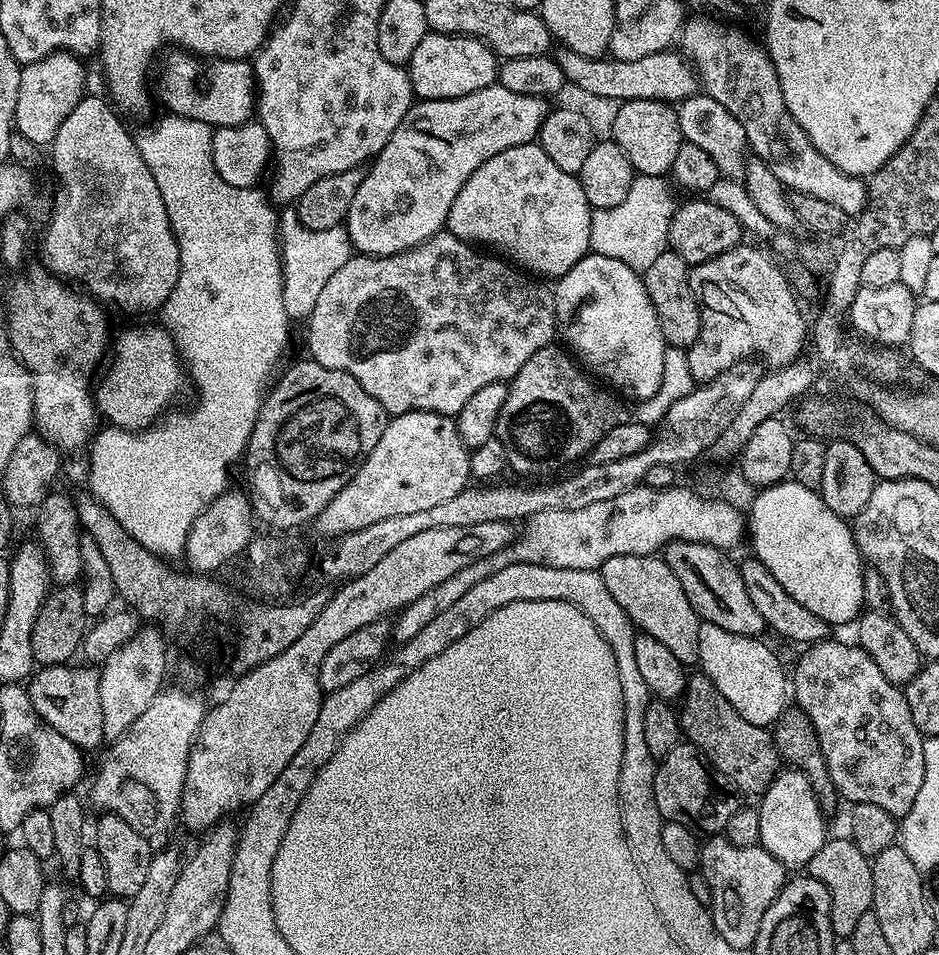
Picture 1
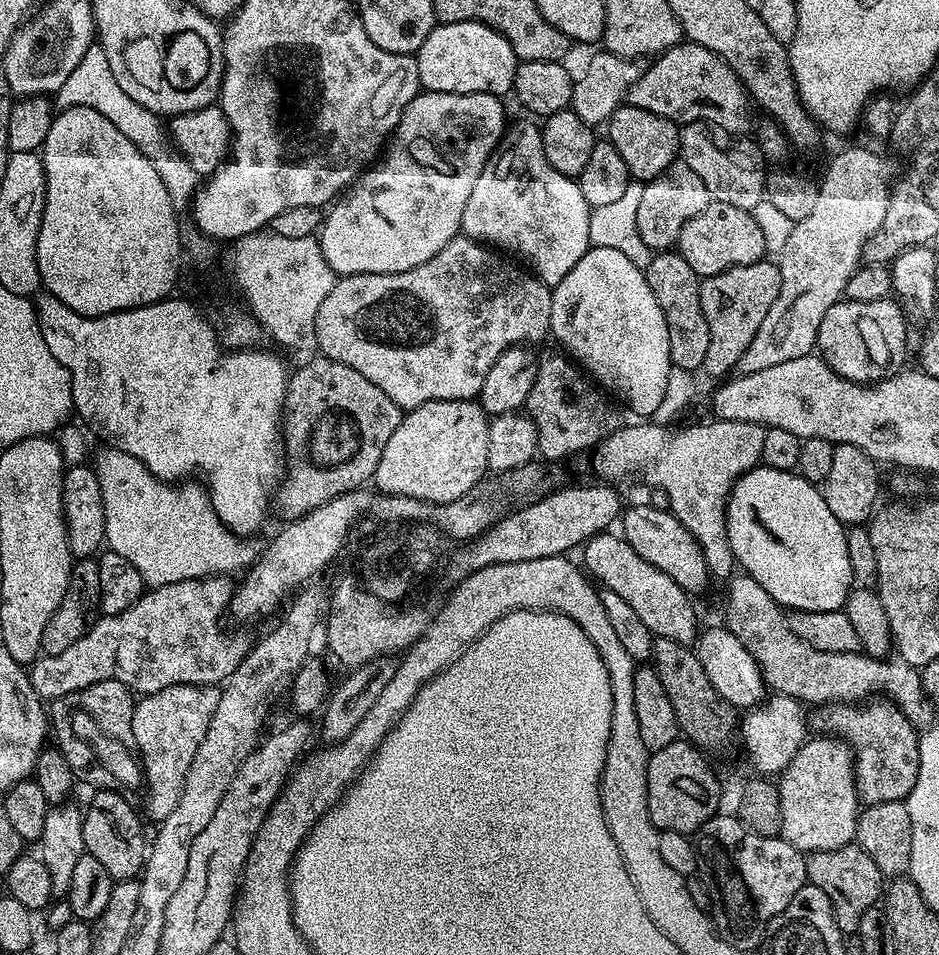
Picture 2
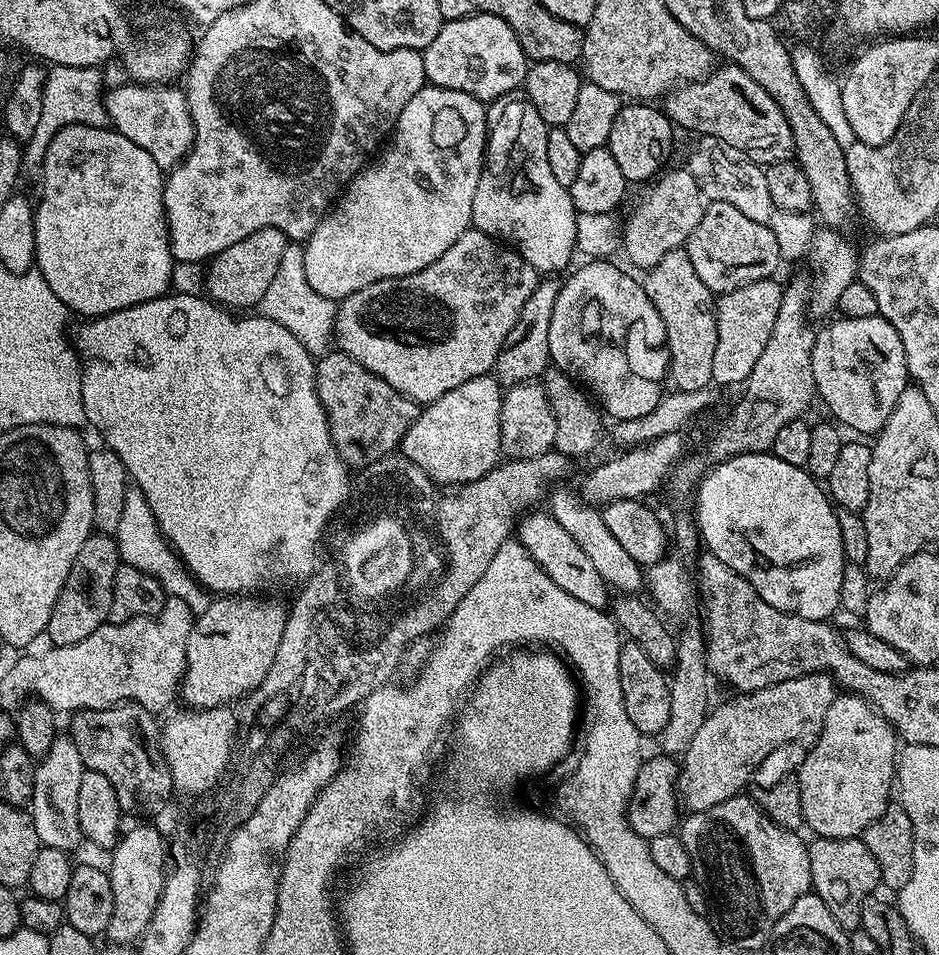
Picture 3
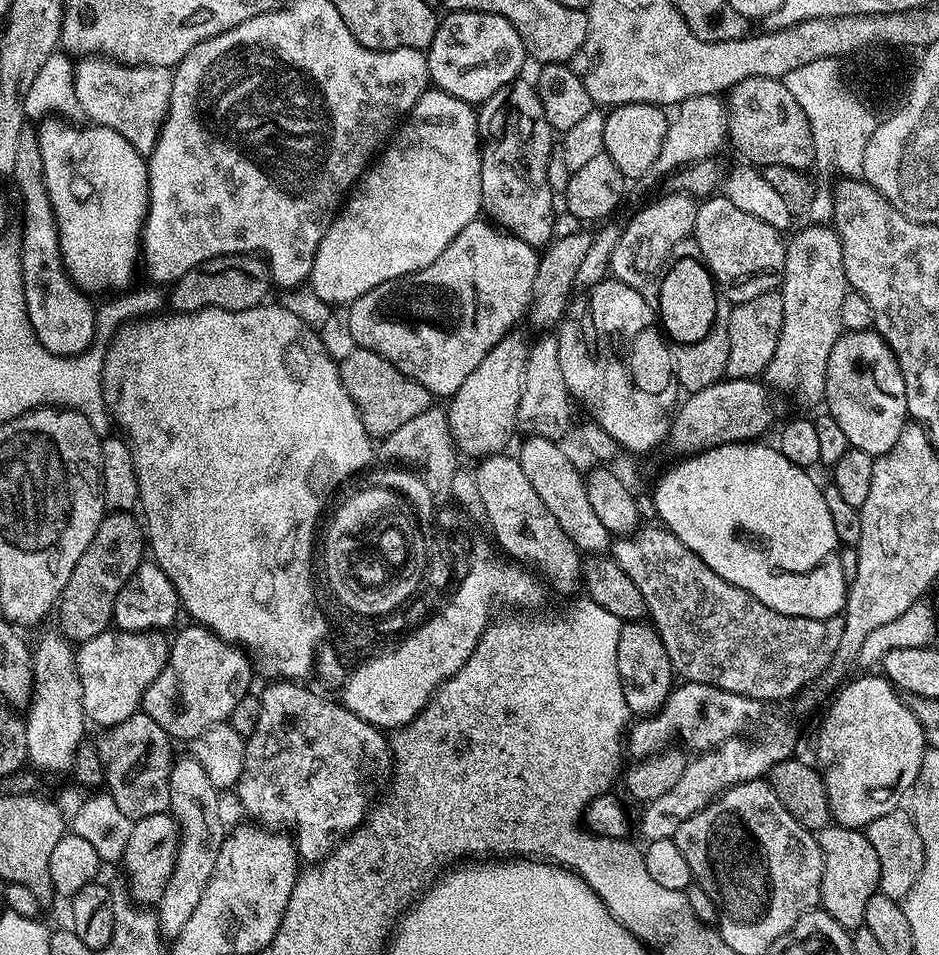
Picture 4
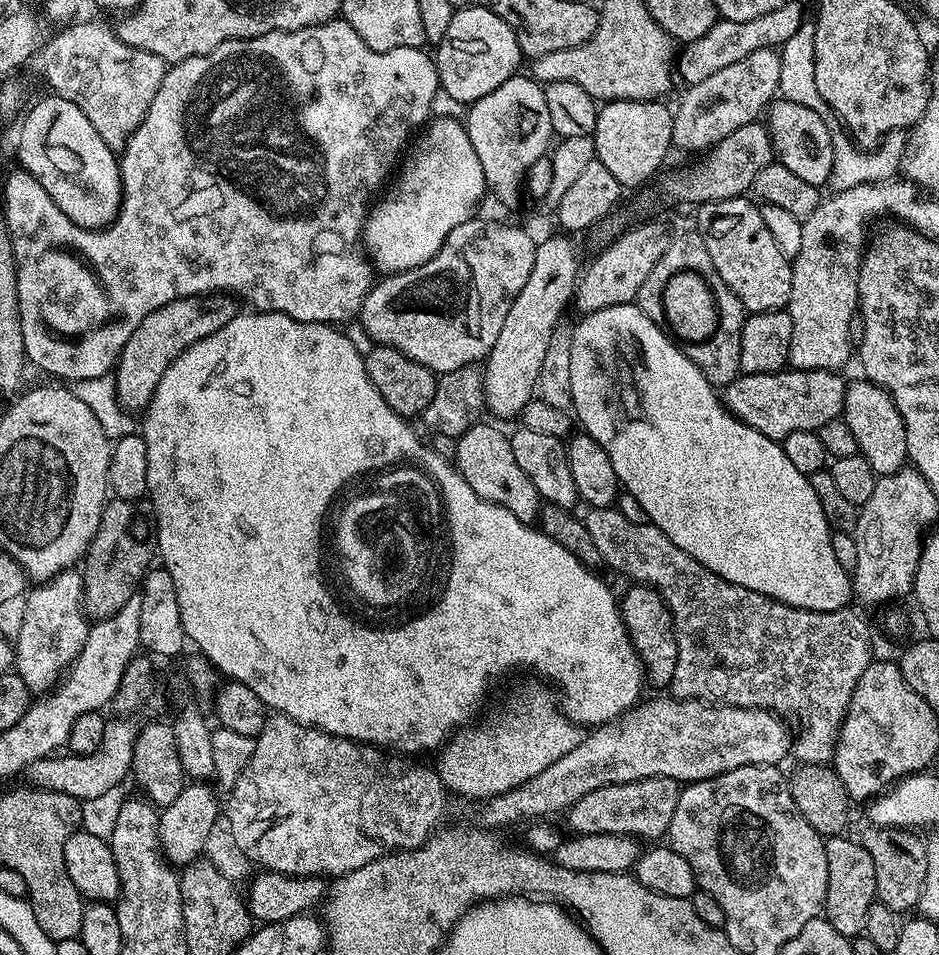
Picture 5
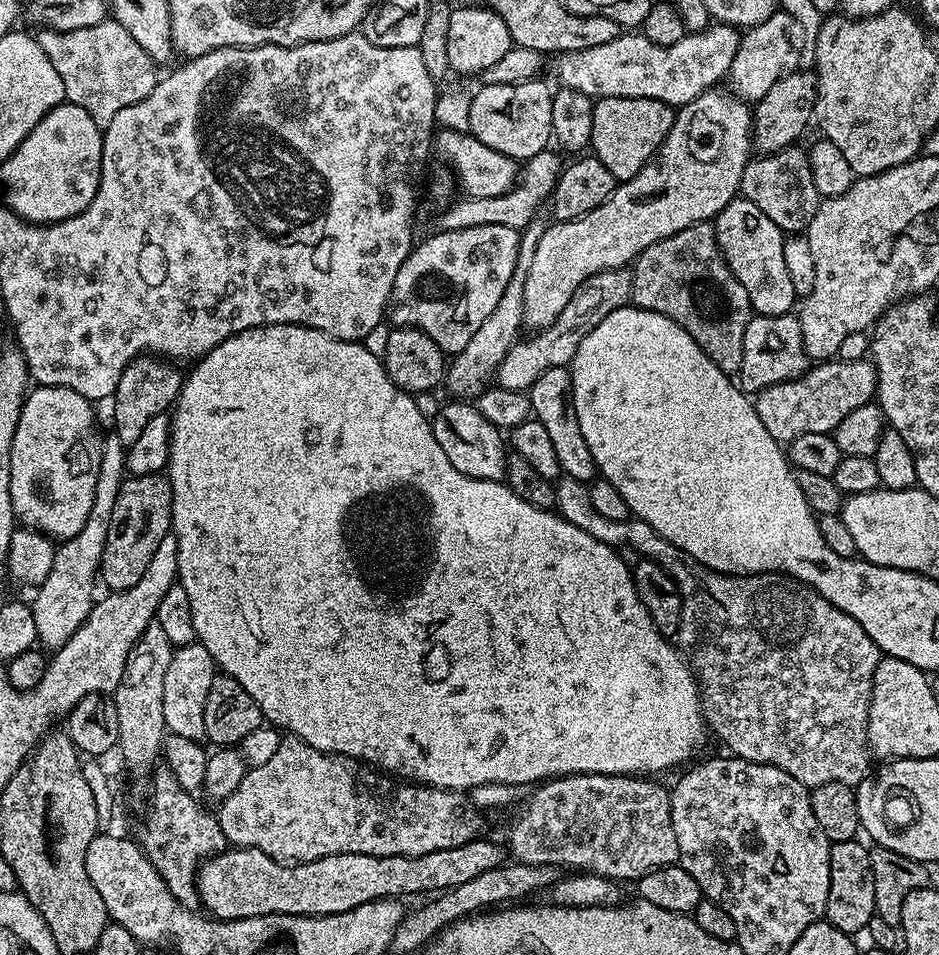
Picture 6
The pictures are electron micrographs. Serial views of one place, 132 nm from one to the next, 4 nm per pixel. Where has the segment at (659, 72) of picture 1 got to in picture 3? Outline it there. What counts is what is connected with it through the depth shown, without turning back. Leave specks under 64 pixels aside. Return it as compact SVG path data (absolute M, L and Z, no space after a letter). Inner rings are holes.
M731 62L723 66L725 68L713 67L701 80L677 84L663 97L664 115L677 129L685 128L700 136L718 138L734 146L734 150L745 152L755 164L767 166L793 159L790 122L786 122L786 114L782 114L778 102L774 102L774 98L746 74L746 70Z

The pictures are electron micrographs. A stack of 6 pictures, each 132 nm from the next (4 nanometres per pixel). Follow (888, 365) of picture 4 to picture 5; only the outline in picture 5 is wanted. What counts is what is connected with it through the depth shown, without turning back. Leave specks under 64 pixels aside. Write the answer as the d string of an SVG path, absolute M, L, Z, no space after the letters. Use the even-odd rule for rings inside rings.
M857 378L853 384L851 381L844 390L842 418L854 433L859 453L870 462L877 477L893 475L905 467L908 460L905 426L885 388L863 378Z

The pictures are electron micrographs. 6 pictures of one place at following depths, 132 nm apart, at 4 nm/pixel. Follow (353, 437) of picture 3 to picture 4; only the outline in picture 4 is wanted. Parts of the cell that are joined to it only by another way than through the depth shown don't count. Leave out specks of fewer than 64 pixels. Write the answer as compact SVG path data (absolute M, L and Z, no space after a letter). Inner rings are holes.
M359 346L351 350L353 352L345 351L339 361L342 386L346 386L350 398L356 403L362 422L371 436L385 438L404 423L410 422L410 418L418 418L418 414L433 407L432 393L426 390L426 386L414 382L414 378L402 374L398 366L374 354L374 350Z

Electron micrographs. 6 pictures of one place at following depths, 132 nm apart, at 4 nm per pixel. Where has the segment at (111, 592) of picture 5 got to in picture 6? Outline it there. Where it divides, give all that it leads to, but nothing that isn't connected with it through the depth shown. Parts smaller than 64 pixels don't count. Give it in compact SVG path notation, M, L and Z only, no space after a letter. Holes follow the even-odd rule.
M159 472L145 476L129 475L118 490L118 498L114 498L114 515L110 518L108 541L102 550L99 579L104 580L105 589L121 592L142 574L146 574L146 566L150 566L150 558L158 550L158 542L166 538L172 531L172 487L167 475Z

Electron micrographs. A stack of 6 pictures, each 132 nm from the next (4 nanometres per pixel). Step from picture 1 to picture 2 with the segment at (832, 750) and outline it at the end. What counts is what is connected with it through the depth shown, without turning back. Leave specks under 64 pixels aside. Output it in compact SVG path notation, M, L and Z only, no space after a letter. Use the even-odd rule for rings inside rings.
M872 698L867 702L854 704L825 704L813 712L810 724L813 729L816 727L817 733L835 736L851 748L856 766L856 795L865 805L895 800L907 801L918 778L920 737L917 725L911 724L901 714L897 704Z

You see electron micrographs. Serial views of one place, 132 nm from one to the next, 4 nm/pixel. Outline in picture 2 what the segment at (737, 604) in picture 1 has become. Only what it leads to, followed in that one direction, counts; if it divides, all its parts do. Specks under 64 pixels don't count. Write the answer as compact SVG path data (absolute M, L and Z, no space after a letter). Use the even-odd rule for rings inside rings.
M641 502L641 504L634 505L627 512L628 509L622 516L622 524L624 520L622 538L632 547L634 554L639 554L641 558L646 558L646 562L650 562L650 566L658 566L658 570L662 570L662 574L670 574L670 578L674 578L674 582L678 582L678 586L682 586L684 591L689 594L697 594L696 592L702 591L707 584L710 584L706 558L702 554L694 534L690 534L690 530L686 530L686 526L682 526L682 522L678 522L678 518L672 511L655 509L650 503Z

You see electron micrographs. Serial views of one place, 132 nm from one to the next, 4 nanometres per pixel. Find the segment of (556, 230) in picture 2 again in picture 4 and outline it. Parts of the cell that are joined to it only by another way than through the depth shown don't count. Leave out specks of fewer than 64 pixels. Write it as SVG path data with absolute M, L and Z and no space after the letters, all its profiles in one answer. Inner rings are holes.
M517 78L508 84L502 90L498 90L490 99L485 100L483 104L478 108L478 119L480 121L480 138L482 141L482 147L480 150L480 165L482 166L482 202L480 207L483 215L487 217L491 223L499 226L503 231L509 232L512 236L522 238L522 242L526 242L531 248L537 250L543 250L552 243L554 239L554 222L558 215L558 204L554 199L554 193L550 182L548 181L548 159L552 156L554 151L554 145L552 145L552 139L554 139L554 133L552 128L546 122L546 114L542 110L542 102L538 98L535 87L531 83L528 84L524 81L524 78Z

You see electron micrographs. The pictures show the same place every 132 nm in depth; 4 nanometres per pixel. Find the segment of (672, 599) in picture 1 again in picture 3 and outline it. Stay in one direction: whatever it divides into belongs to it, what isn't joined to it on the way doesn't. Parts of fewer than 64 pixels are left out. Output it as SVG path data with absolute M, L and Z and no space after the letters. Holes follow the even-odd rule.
M568 486L553 487L547 497L546 504L552 517L560 523L562 530L566 530L566 534L570 534L570 538L574 538L574 542L578 542L578 546L582 546L582 550L586 550L590 562L594 562L594 566L598 569L598 574L602 574L602 578L617 593L639 593L641 591L639 588L642 588L646 580L642 566L638 562L634 562L634 558L630 558L630 554L626 554L625 548L614 539L614 534L610 534L601 509L581 502L577 493L575 496L570 489L564 487Z

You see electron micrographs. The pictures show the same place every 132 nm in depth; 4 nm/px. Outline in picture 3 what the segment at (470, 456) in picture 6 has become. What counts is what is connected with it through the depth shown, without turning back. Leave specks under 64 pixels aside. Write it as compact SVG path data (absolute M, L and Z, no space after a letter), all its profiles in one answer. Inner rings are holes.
M529 511L519 521L520 545L531 554L539 568L546 570L546 574L550 574L550 578L554 578L554 582L562 586L562 590L566 590L568 594L574 594L574 598L586 602L586 606L607 609L610 604L610 595L608 596L610 586L602 578L602 574L598 574L594 562L590 562L586 550L582 550L582 546L578 546L578 542L574 542L574 538L570 538L566 530L562 530L560 523L552 517L551 511L540 511Z

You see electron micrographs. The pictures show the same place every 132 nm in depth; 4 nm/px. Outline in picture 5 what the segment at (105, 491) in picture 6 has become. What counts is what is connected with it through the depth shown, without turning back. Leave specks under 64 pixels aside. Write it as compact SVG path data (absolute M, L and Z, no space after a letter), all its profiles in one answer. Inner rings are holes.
M79 571L60 572L53 580L34 588L23 601L20 633L14 636L14 670L30 686L32 693L47 694L60 683L78 658L82 646L86 646L90 620L84 611L84 578Z

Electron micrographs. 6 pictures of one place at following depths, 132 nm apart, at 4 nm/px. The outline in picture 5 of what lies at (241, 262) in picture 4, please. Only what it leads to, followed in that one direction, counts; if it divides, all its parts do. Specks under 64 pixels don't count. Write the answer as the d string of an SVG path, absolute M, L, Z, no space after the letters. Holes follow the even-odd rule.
M228 294L187 296L146 314L146 318L138 322L138 330L130 334L130 342L126 342L114 369L118 402L124 411L129 414L143 413L148 403L152 401L158 382L162 382L162 374L165 370L185 350L194 346L194 342L202 342L202 338L210 338L214 330L222 330L226 322L234 319L238 315L235 303L237 304L237 301Z

